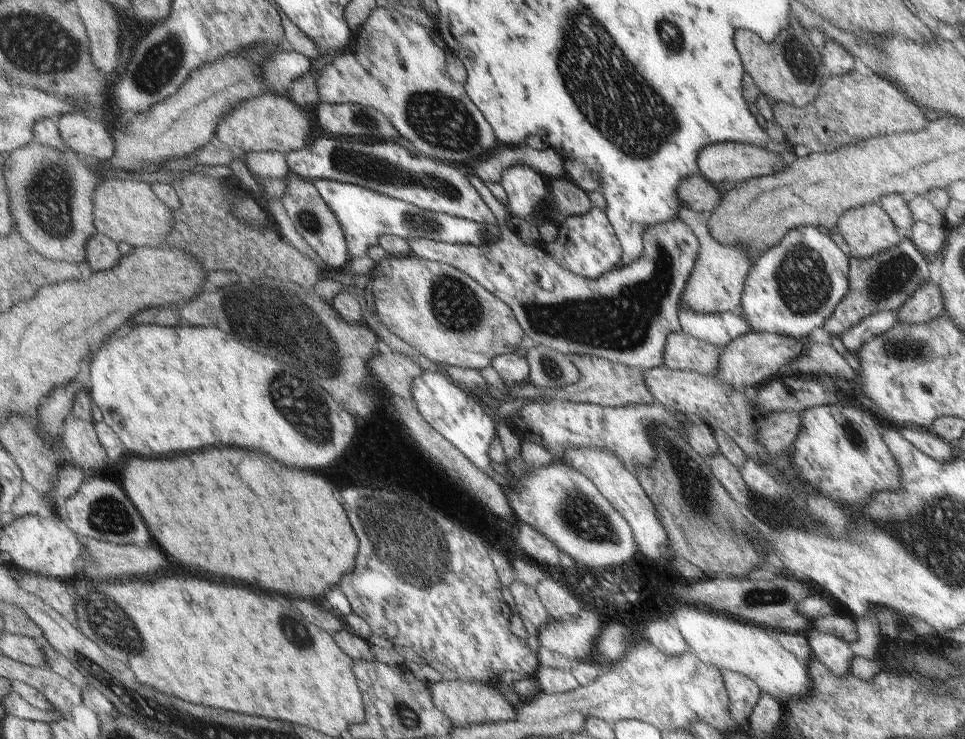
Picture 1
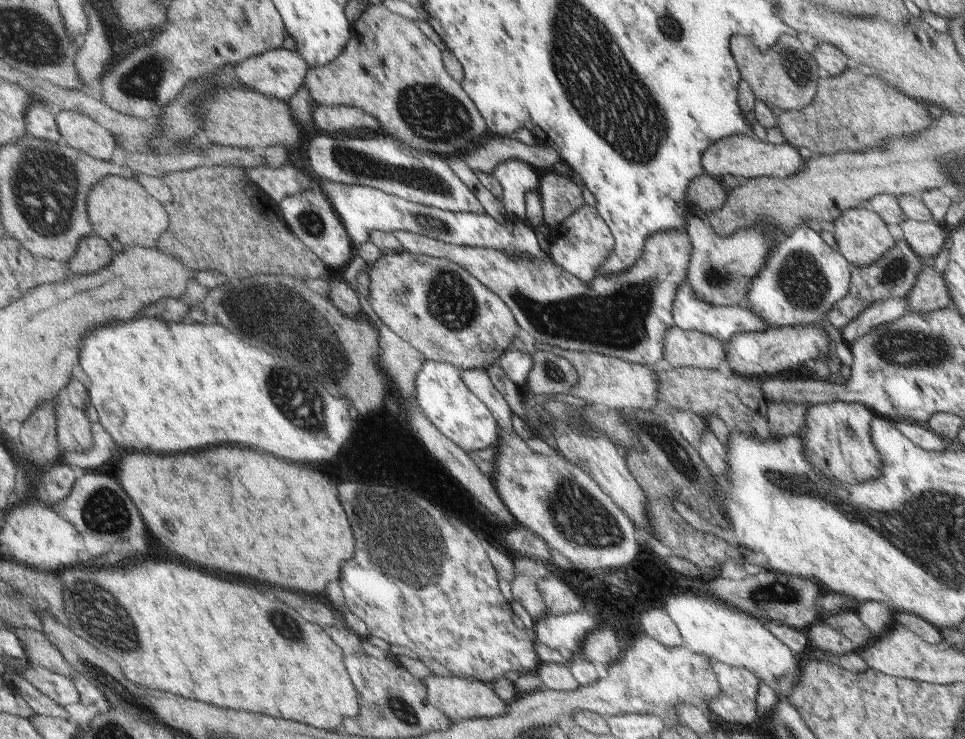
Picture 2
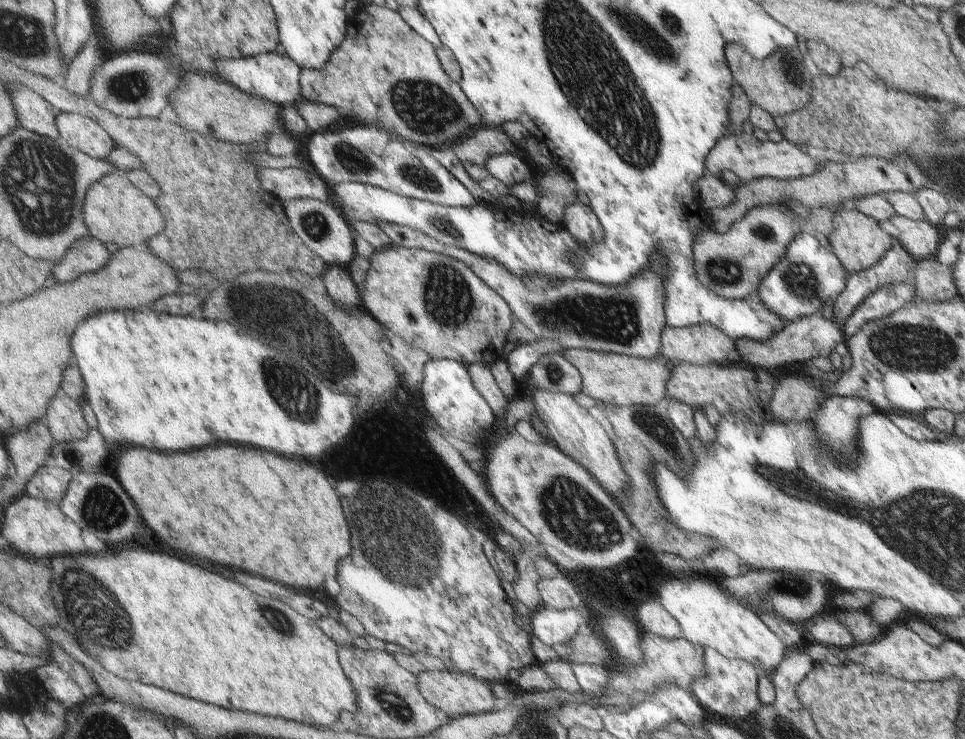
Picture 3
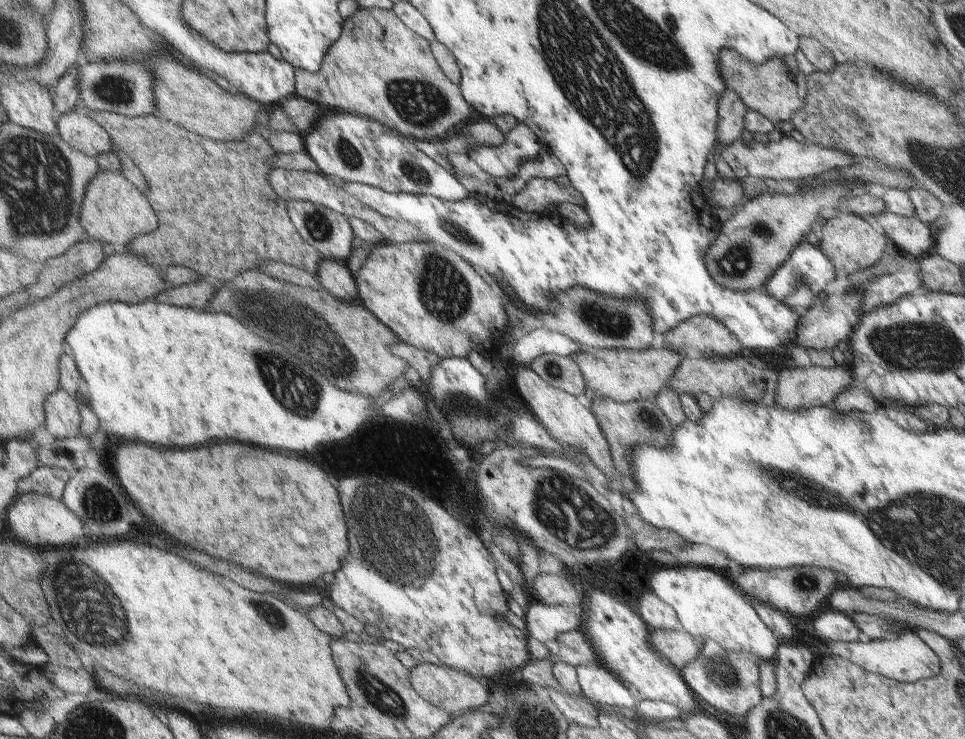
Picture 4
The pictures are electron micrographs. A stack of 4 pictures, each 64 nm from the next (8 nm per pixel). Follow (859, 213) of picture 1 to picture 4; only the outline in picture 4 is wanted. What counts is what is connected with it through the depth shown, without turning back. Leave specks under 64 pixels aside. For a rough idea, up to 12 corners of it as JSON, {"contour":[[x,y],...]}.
{"contour":[[849,212],[821,226],[817,250],[837,280],[867,270],[887,236]]}

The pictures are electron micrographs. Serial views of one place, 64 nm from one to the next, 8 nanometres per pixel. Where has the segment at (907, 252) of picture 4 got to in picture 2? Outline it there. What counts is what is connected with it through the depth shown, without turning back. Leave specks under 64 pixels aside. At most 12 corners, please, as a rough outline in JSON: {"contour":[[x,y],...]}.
{"contour":[[903,220],[899,228],[915,258],[937,256],[949,240],[933,222]]}

